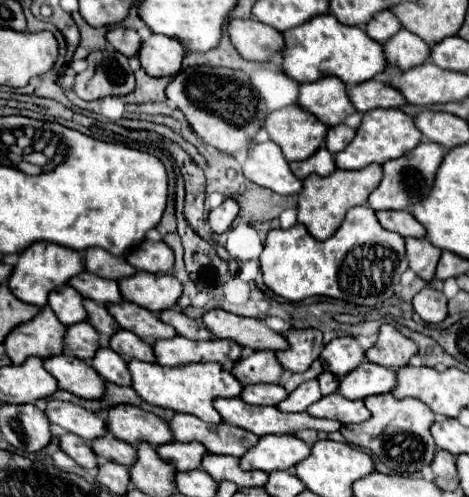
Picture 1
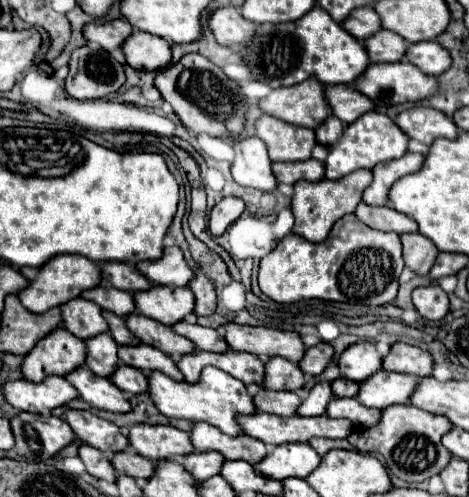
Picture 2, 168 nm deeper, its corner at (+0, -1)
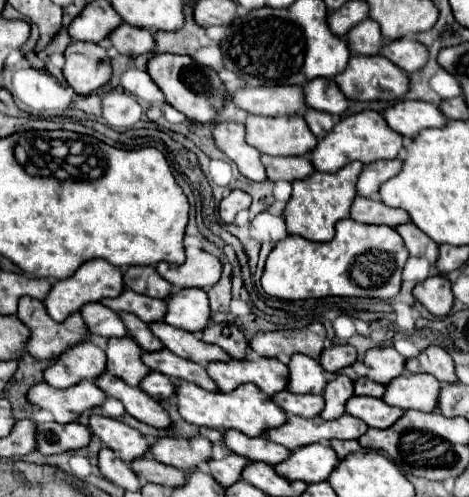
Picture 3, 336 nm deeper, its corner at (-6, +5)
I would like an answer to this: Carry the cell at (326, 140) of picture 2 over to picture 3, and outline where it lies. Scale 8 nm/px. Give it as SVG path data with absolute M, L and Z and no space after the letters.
M306 110L304 112L304 120L306 120L308 128L312 130L312 134L318 140L322 140L332 130L332 126L334 126L332 116L326 114L326 112L318 112L318 110Z

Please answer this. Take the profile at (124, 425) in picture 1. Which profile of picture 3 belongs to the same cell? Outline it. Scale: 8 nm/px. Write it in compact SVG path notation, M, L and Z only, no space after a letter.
M168 436L160 438L150 452L158 462L166 466L174 466L184 472L194 472L202 462L208 462L212 458L212 442L200 436L190 440L180 436Z

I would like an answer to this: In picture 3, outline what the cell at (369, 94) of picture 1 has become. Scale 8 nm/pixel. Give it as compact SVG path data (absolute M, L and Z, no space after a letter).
M314 78L302 84L304 104L314 110L322 110L328 114L344 114L348 108L348 98L338 92L334 80L328 78Z

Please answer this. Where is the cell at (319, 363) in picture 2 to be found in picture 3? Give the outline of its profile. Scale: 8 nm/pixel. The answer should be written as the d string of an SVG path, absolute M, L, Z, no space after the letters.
M332 346L326 348L320 356L320 364L326 372L338 372L356 362L356 348L354 346Z

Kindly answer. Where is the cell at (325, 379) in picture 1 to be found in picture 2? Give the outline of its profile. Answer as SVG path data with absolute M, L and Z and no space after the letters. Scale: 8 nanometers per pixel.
M336 378L336 380L332 380L330 386L332 386L334 396L338 396L338 398L356 396L356 392L358 392L358 384L352 380L346 380L346 378Z

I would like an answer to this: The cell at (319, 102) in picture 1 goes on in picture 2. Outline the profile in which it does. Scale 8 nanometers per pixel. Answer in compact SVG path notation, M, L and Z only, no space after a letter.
M316 76L288 88L272 90L260 100L260 108L284 122L306 128L318 128L332 116L332 108L326 100L326 86L320 84Z

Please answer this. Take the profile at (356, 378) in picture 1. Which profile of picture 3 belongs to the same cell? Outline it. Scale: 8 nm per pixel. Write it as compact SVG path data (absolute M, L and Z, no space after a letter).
M406 370L402 378L396 378L386 386L384 402L402 410L414 408L420 412L434 412L442 386L442 382L428 374L410 374Z

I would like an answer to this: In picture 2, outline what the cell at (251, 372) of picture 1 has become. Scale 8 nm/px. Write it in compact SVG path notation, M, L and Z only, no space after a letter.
M274 356L266 362L266 372L264 372L264 380L262 380L262 388L270 388L270 390L298 390L304 386L304 374L300 372L298 364Z

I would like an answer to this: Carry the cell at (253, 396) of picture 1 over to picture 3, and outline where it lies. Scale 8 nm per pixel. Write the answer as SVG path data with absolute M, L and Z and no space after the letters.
M282 390L272 400L286 414L294 414L294 416L302 416L302 418L314 418L324 408L324 398L316 396L316 394L294 394L294 392Z

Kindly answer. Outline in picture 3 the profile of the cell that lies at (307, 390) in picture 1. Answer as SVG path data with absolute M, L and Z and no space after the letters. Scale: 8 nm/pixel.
M336 376L332 382L328 382L324 390L326 406L322 410L324 420L336 420L346 412L346 402L354 396L354 382L348 376Z

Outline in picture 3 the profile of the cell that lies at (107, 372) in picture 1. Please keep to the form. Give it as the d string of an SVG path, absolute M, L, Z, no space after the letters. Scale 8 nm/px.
M150 372L150 376L146 376L142 382L140 382L140 388L150 394L152 398L156 400L168 400L176 394L176 386L178 382L172 380L172 378L166 378L164 374L158 374L158 372Z

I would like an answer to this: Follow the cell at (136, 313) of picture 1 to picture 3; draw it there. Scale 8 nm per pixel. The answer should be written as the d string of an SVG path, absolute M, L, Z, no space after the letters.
M154 322L150 324L150 330L154 332L154 336L158 336L162 340L162 344L174 352L180 358L192 360L196 364L210 364L210 362L228 362L230 356L214 344L206 344L202 342L202 338L198 334L192 332L184 332L178 330L174 326L168 326L166 322Z

